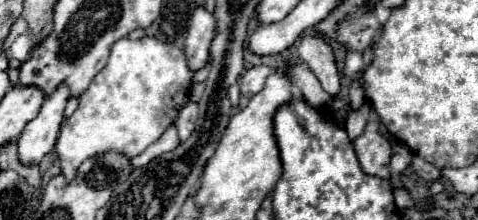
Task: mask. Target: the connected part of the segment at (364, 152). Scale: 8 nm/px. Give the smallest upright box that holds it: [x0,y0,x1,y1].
[353,121,391,179]

